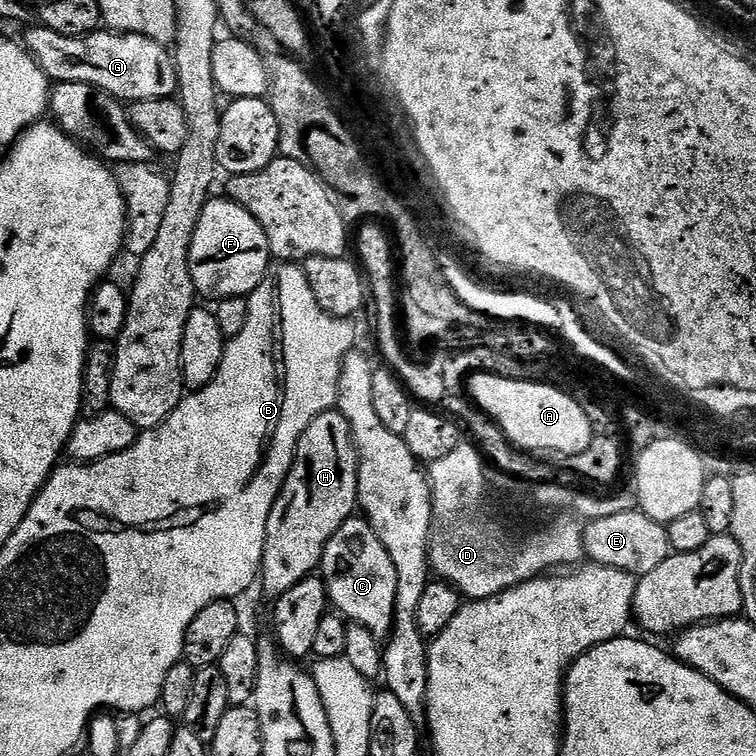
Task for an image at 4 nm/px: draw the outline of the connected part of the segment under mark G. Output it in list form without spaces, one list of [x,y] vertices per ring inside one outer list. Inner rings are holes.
[[[43,26],[35,27],[22,36],[22,43],[48,75],[49,81],[62,84],[86,82],[117,96],[121,102],[166,100],[177,95],[180,78],[176,57],[169,45],[133,32],[97,30],[88,36],[70,38],[54,34],[54,30]]]

